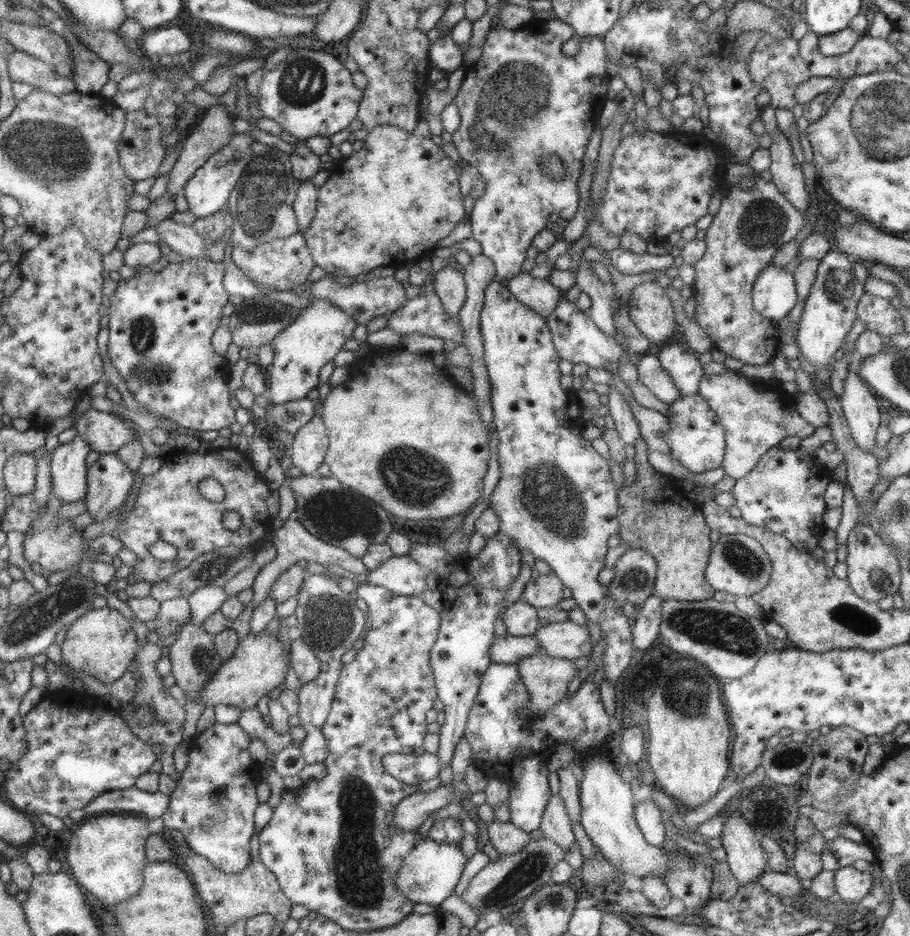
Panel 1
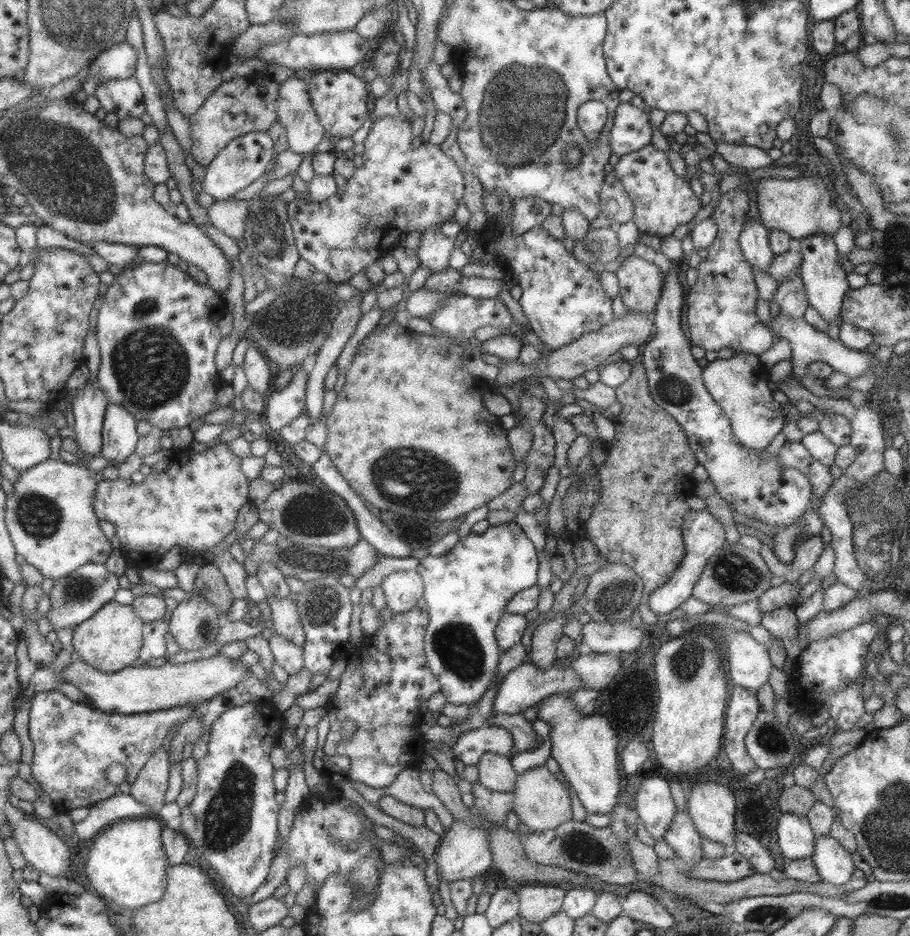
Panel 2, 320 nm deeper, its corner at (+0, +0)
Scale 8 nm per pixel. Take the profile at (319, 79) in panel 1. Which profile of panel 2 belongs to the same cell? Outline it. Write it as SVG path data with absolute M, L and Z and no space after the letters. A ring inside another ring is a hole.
M327 70L311 72L307 92L310 94L313 110L317 113L319 122L328 136L349 138L366 119L368 85L364 80L353 76L347 70Z

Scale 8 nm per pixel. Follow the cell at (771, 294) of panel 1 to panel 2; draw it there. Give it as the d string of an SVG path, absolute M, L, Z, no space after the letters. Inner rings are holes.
M747 220L743 223L738 238L745 260L762 272L766 272L774 255L768 243L768 231L761 220Z

